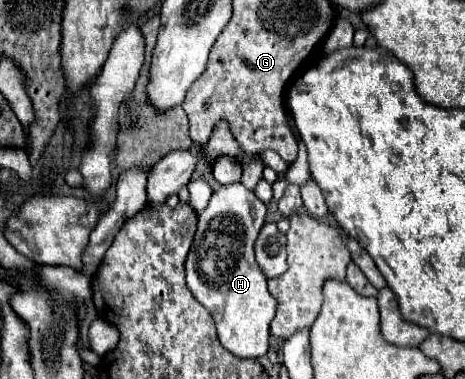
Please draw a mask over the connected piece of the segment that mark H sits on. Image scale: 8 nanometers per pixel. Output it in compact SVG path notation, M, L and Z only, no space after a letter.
M240 182L220 186L212 194L208 208L198 216L198 230L186 260L186 284L190 292L214 318L220 344L236 358L256 360L268 352L270 322L276 314L276 302L266 288L266 276L262 274L260 266L254 260L254 242L264 224L264 216L266 216L266 206L256 198L252 190L242 186Z

